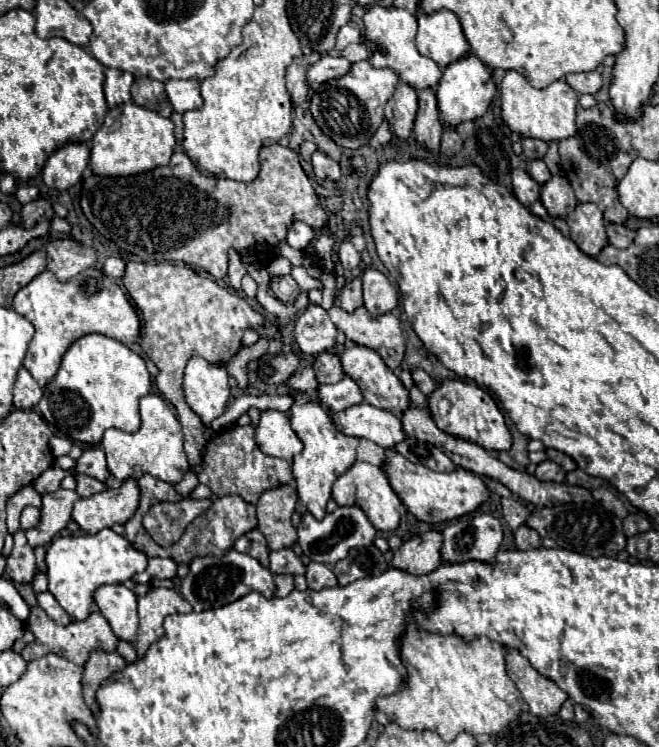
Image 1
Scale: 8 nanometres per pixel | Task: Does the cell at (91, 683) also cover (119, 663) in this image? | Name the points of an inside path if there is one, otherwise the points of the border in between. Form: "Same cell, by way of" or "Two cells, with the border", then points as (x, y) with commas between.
Same cell, by way of (105, 672)

